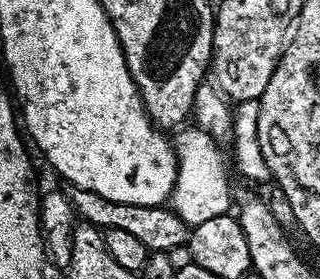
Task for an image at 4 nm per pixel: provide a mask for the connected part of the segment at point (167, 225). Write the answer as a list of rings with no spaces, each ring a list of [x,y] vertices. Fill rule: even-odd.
[[[70,183],[64,184],[62,193],[69,198],[76,214],[86,224],[94,225],[100,230],[116,229],[130,231],[152,254],[167,253],[170,249],[179,249],[188,244],[189,226],[183,222],[175,210],[162,205],[134,205],[133,203],[117,203],[105,199],[105,195],[97,195],[93,191],[85,191],[81,187]]]

